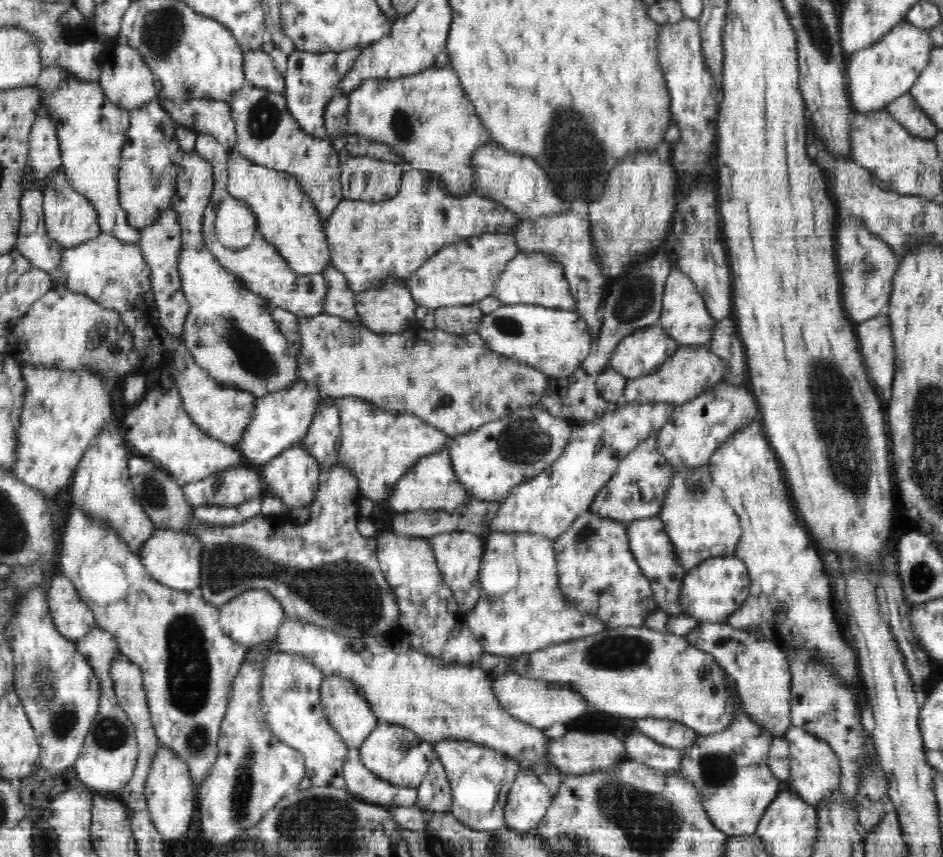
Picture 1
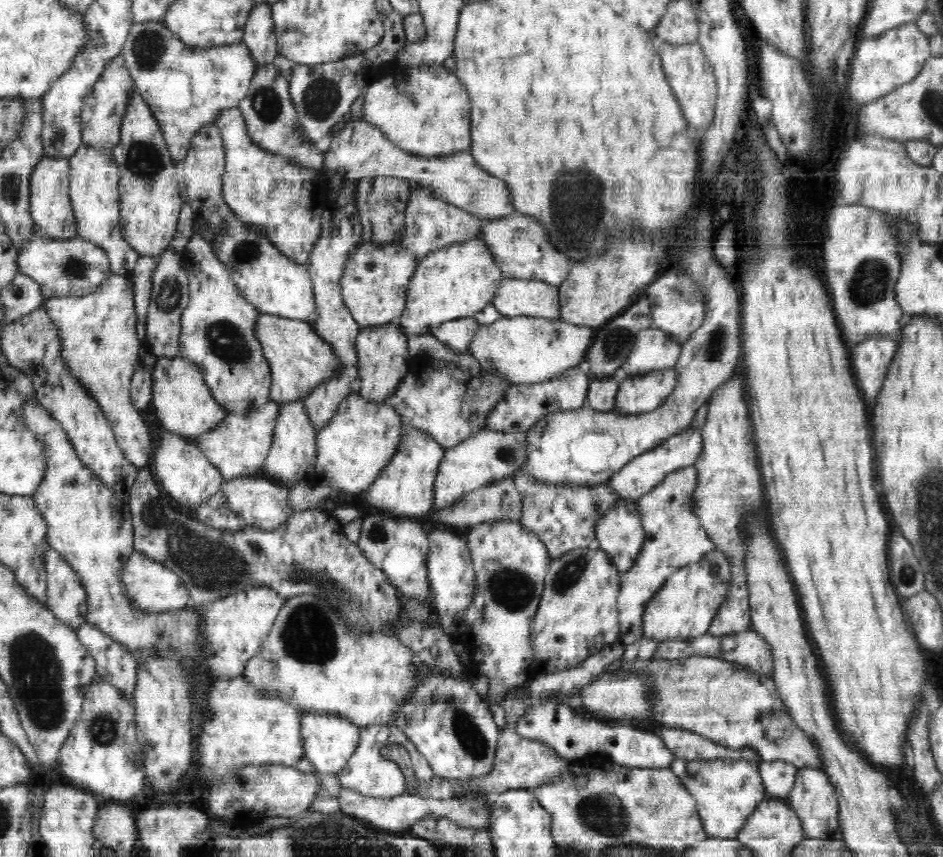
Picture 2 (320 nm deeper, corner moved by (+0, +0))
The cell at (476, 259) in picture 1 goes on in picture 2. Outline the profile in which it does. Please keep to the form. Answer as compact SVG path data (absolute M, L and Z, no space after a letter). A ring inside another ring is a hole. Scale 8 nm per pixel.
M480 238L455 243L422 259L408 285L404 313L398 319L407 334L426 334L430 329L457 319L474 317L493 301L502 271Z

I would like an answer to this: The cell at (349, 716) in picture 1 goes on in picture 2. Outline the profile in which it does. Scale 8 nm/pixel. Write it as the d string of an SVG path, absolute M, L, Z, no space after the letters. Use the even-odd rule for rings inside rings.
M310 711L305 712L301 717L302 748L313 770L317 774L339 773L358 746L360 727L347 719L328 713Z

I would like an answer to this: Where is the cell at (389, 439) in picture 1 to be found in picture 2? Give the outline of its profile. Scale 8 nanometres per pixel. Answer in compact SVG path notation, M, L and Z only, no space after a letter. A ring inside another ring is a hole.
M356 391L348 395L342 402L338 405L334 416L329 420L328 424L325 424L322 428L319 428L316 433L315 443L317 446L316 451L316 466L315 471L318 476L321 478L321 484L331 487L332 489L342 490L344 493L359 493L363 490L366 490L373 482L378 478L378 475L381 473L382 468L386 464L390 464L390 460L394 457L394 453L398 448L399 440L402 436L402 420L401 416L397 411L387 403L378 404L377 402L368 402L364 400Z

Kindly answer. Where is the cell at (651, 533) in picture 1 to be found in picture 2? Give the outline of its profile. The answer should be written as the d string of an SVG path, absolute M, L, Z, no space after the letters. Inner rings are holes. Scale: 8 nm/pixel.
M633 499L618 501L596 521L594 545L610 557L620 573L634 564L645 538L637 501Z

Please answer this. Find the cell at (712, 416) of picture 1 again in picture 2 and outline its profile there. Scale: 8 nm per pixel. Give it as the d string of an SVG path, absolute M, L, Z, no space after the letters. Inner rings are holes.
M689 426L678 432L678 434L674 434L674 436L664 440L656 448L652 448L652 450L630 460L629 464L622 467L606 483L612 489L612 492L619 496L620 500L633 499L636 501L662 482L670 472L694 465L702 447L701 429L694 430Z

